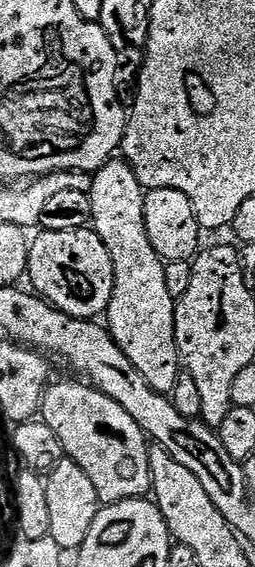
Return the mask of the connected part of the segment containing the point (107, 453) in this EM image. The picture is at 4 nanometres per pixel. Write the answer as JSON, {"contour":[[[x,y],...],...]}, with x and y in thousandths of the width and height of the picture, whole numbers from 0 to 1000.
{"contour":[[[275,667],[251,675],[216,672],[188,681],[169,697],[165,744],[224,764],[251,804],[349,834],[349,848],[365,848],[380,861],[392,889],[565,878],[592,866],[580,769],[565,767],[537,743],[443,707],[443,700],[396,693],[353,674]]]}

